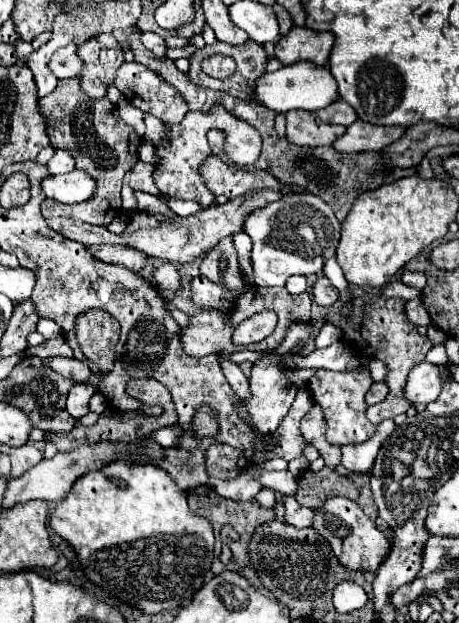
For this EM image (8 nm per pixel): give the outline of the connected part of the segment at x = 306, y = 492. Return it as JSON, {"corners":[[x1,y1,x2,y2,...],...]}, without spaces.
{"corners":[[322,468,320,472,304,470,298,476,298,490,296,500,312,510,322,508,322,502,334,496,344,496,348,500,358,502,358,488,352,484,350,478,336,474,330,468]]}

